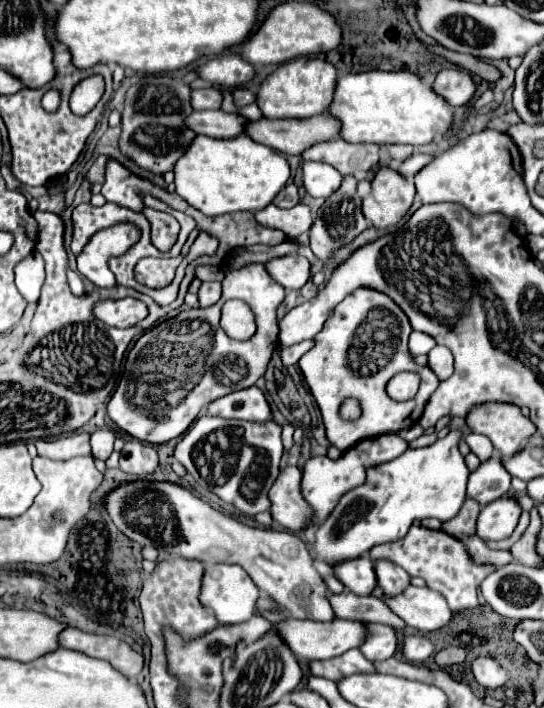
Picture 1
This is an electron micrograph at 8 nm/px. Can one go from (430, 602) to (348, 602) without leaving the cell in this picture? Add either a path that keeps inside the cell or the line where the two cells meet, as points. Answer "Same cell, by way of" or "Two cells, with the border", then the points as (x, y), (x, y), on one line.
Two cells, with the border (371, 595), (381, 599), (389, 607), (389, 610), (394, 612), (394, 615), (397, 615), (398, 619), (401, 619), (406, 626)

